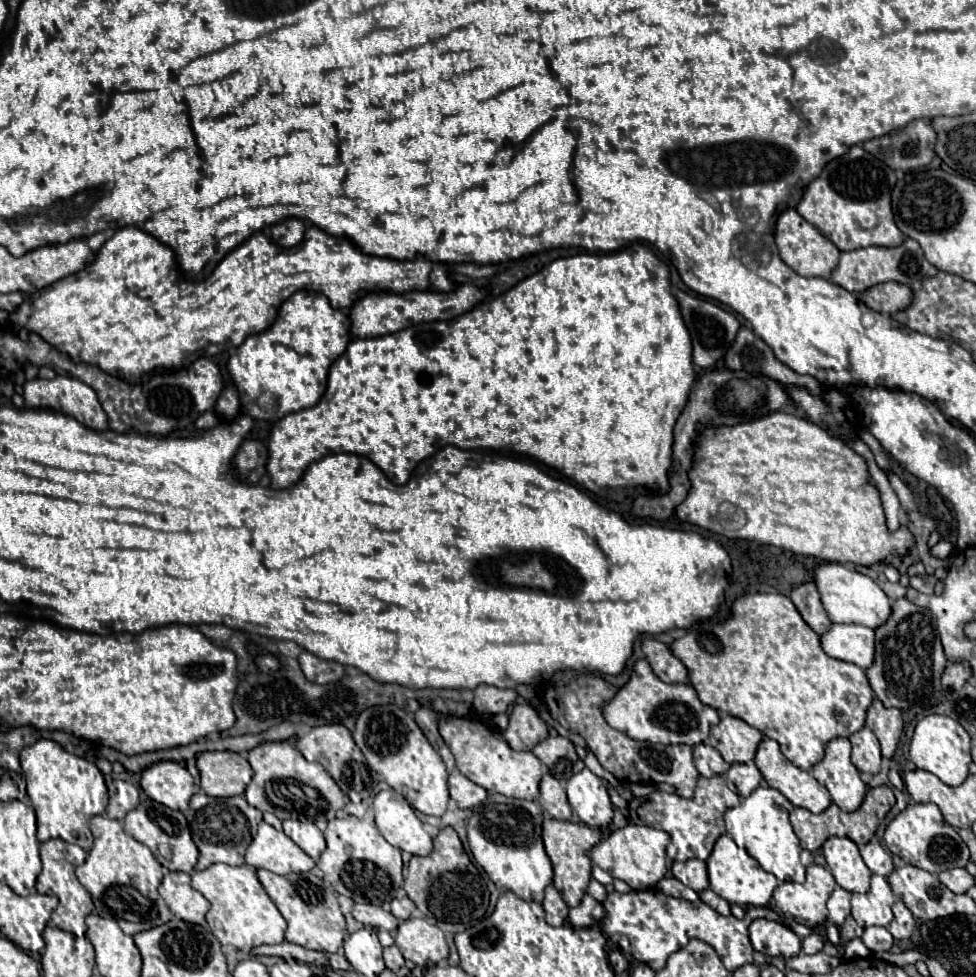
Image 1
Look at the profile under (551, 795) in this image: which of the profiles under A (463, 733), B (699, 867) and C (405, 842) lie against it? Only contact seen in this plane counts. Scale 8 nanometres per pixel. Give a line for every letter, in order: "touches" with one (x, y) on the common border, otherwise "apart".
A: touches (539, 786)
B: apart
C: apart

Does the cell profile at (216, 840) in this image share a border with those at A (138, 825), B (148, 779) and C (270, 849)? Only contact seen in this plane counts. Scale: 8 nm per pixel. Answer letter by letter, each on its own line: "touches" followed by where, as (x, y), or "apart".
A: touches (192, 839)
B: touches (190, 799)
C: touches (251, 841)

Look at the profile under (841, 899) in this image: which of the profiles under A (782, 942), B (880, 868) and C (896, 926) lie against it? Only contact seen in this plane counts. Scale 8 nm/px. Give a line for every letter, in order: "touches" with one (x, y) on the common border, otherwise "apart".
A: apart
B: apart
C: apart

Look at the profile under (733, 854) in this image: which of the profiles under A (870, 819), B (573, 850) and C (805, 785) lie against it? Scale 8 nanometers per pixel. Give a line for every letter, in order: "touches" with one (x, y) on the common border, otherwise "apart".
A: apart
B: apart
C: apart

